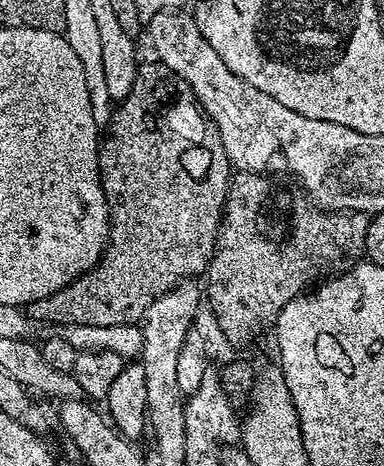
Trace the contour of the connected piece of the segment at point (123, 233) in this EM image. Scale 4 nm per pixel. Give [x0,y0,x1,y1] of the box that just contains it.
[29,61,233,329]

